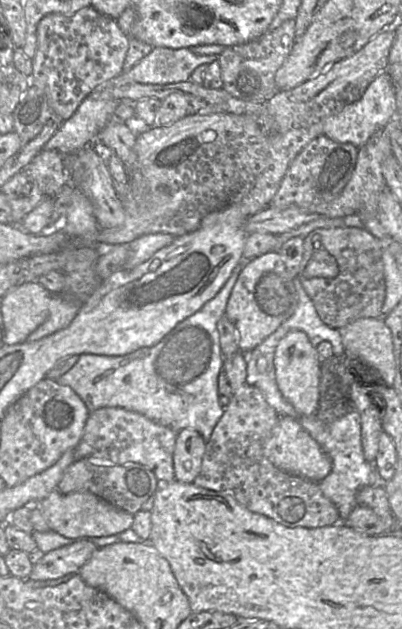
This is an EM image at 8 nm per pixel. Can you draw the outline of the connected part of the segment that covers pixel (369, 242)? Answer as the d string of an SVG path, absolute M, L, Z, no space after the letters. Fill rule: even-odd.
M320 228L311 232L304 239L303 258L297 276L301 280L305 292L311 298L320 319L327 326L334 329L343 329L360 318L381 318L386 295L384 266L381 256L381 243L364 228ZM316 250L326 251L335 259L339 270L336 277L332 279L320 277L306 279L303 277L306 266Z

